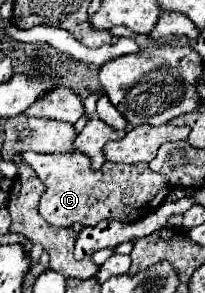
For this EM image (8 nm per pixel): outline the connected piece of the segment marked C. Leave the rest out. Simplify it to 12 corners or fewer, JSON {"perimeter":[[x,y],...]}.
{"perimeter":[[78,151],[20,157],[56,227],[134,223],[172,189],[148,163],[92,169]]}

